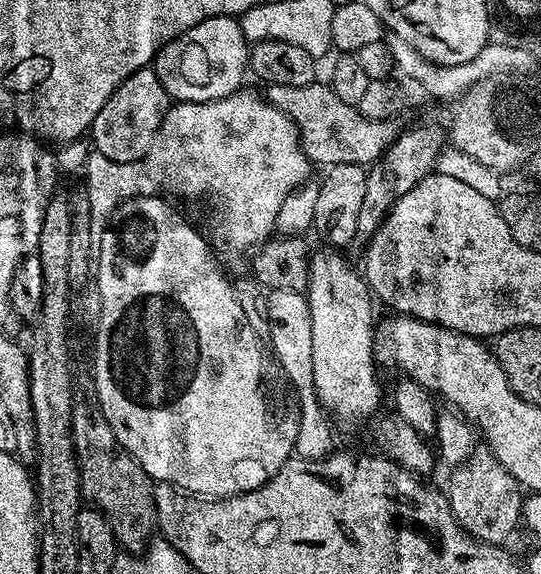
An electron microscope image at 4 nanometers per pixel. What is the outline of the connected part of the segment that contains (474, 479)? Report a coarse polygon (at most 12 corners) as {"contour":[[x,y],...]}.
{"contour":[[485,447],[452,472],[455,519],[504,546],[523,521],[523,490]]}

